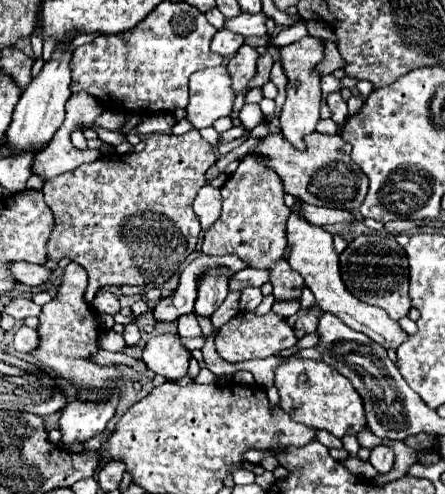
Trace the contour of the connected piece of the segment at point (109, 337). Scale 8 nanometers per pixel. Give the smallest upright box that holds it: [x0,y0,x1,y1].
[98,330,124,352]

